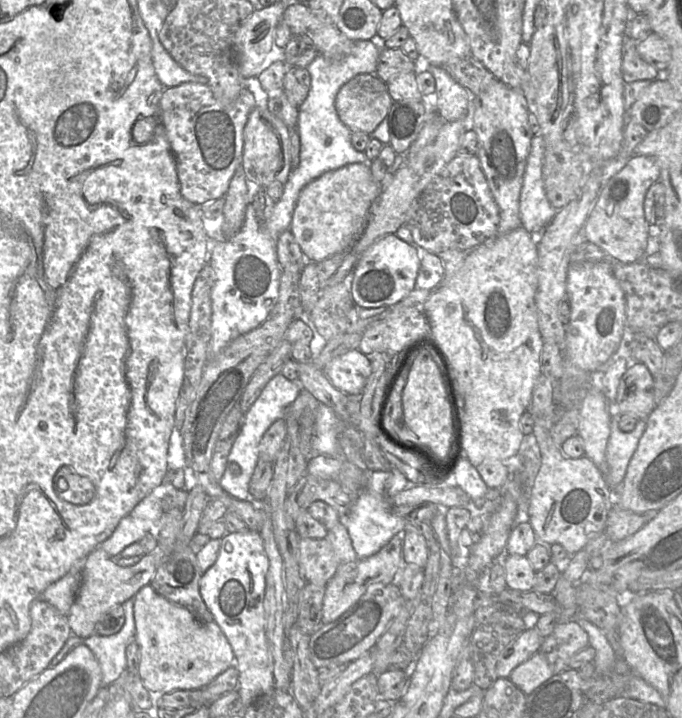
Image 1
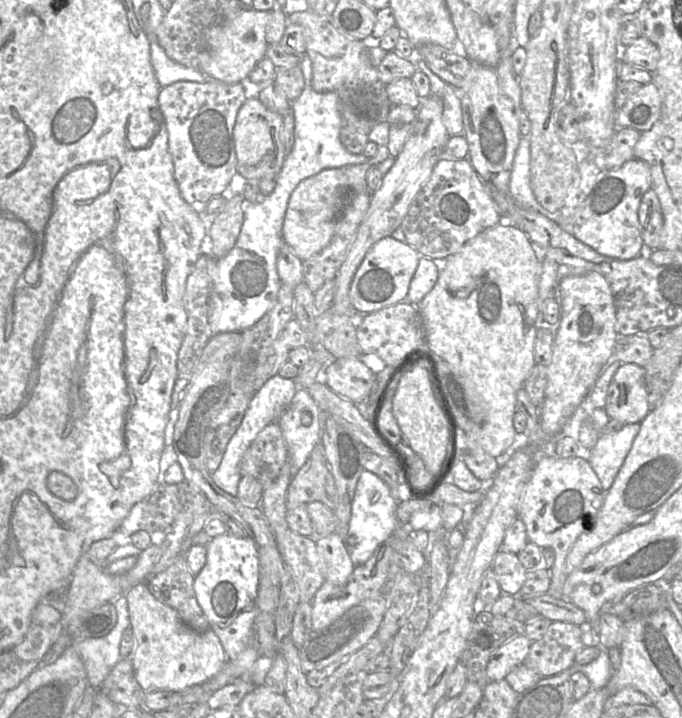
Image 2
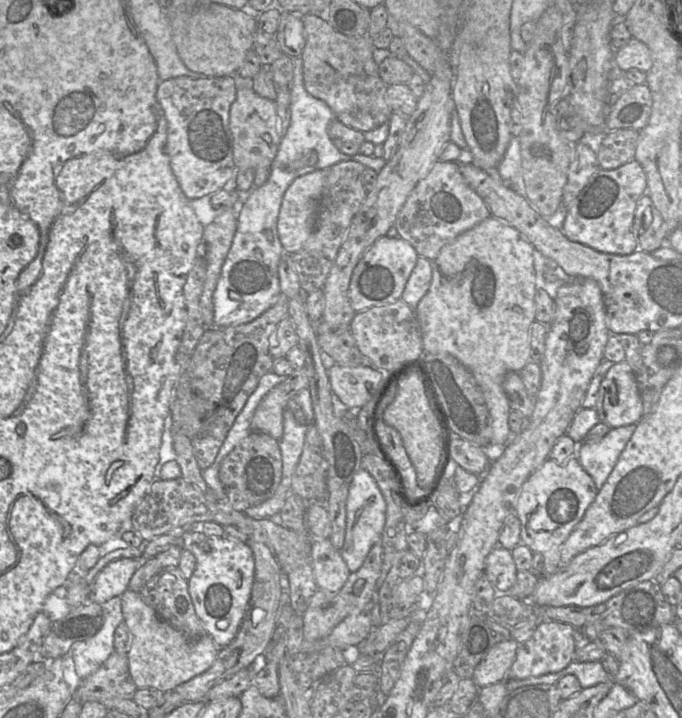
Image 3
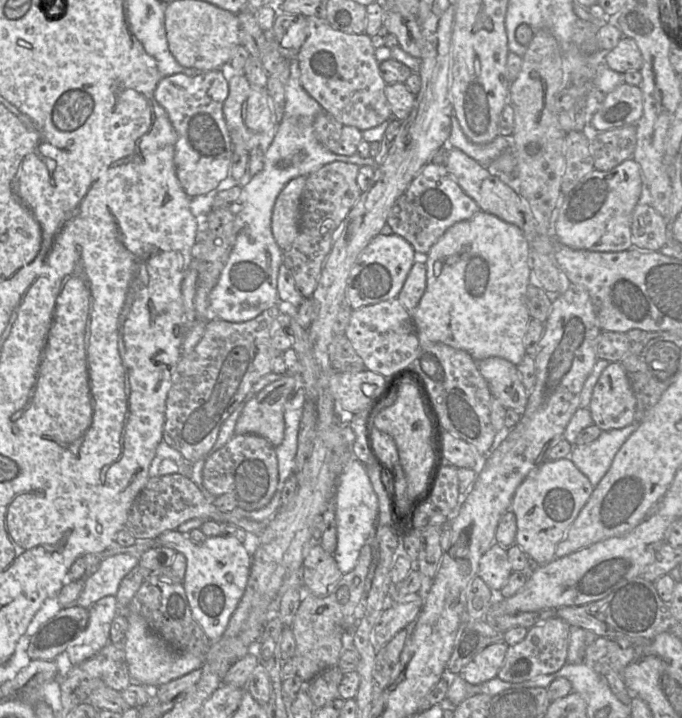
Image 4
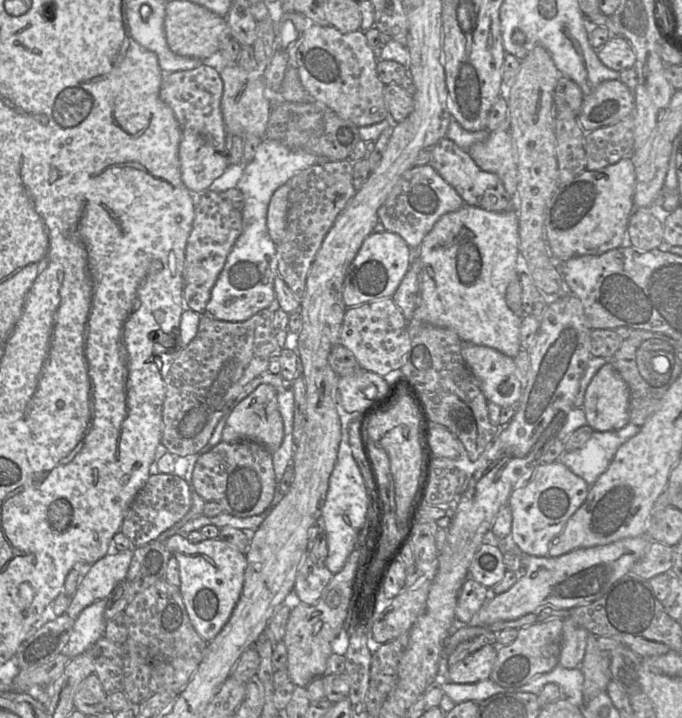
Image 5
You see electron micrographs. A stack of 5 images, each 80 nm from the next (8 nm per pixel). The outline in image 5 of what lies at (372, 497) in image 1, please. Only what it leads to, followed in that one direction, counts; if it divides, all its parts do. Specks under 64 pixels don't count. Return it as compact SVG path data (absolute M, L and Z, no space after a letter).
M352 454L338 456L321 516L316 522L326 534L328 555L324 565L333 575L342 570L350 554L358 548L358 535L367 521L368 507L369 496L356 460Z

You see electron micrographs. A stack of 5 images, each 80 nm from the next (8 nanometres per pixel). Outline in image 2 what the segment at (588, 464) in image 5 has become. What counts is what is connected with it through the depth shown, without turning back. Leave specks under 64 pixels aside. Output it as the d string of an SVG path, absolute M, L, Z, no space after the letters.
M640 423L625 424L619 431L600 435L597 444L590 450L588 461L604 491L611 487L639 431Z

